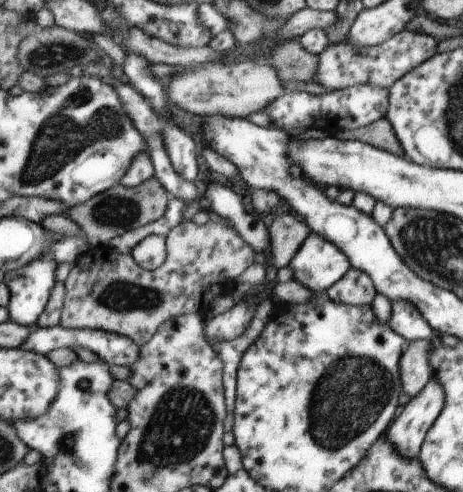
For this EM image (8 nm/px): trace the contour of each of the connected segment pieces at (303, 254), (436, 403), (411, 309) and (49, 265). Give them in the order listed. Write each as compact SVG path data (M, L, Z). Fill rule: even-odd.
M311 232L310 237L302 242L302 247L294 254L294 259L290 260L288 266L294 272L293 279L315 294L329 290L351 268L348 258L333 243L321 238L316 232Z
M432 378L414 398L408 402L402 414L396 417L387 429L385 438L390 440L394 450L404 458L420 455L422 444L436 418L442 414L446 404L442 382Z
M394 300L389 326L404 338L407 343L412 340L438 339L436 332L426 323L418 308L406 300Z
M38 258L38 260L30 262L27 266L22 266L18 270L10 270L10 272L5 274L3 282L8 286L11 294L8 306L9 319L25 326L37 324L57 282L57 268L58 262L54 262L50 258Z

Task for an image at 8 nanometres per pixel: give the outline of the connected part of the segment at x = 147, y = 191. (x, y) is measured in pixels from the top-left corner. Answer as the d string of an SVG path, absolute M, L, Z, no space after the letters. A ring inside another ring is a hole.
M153 177L132 189L124 187L121 183L112 186L110 190L90 198L87 202L68 208L63 216L68 216L82 228L82 233L91 248L105 248L115 237L162 218L169 200L170 196L164 186Z

